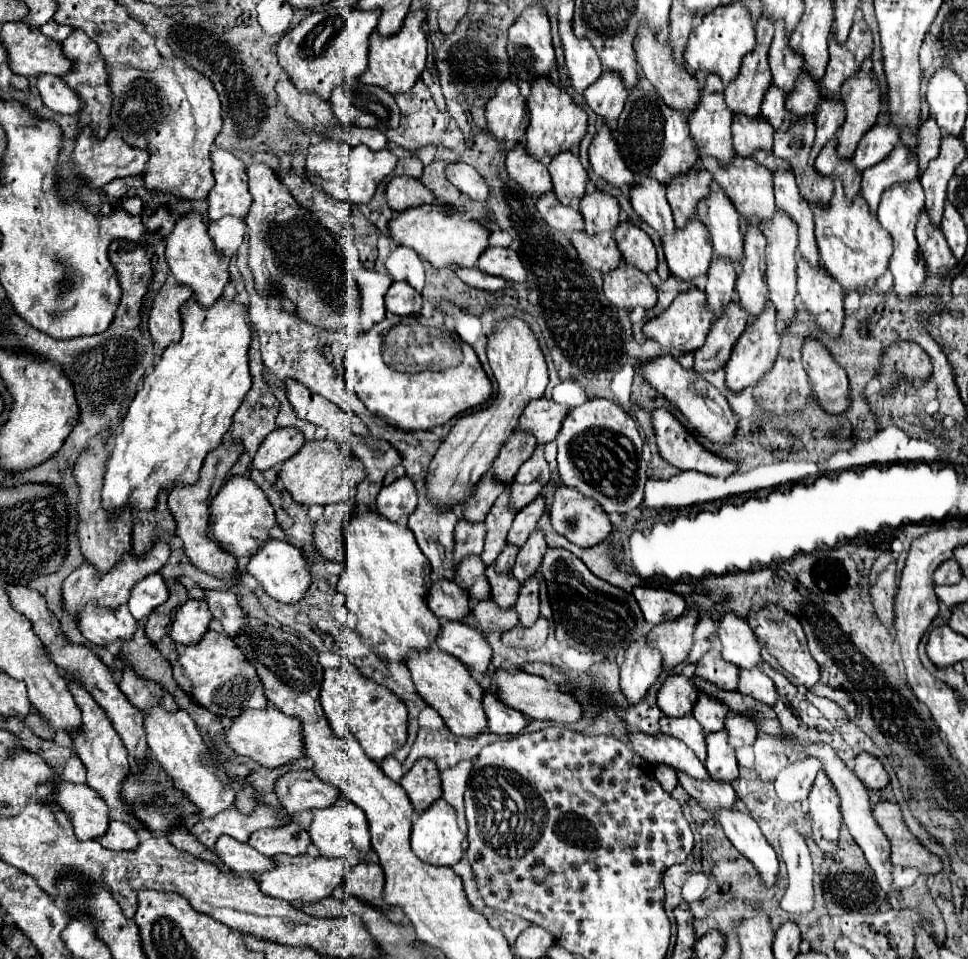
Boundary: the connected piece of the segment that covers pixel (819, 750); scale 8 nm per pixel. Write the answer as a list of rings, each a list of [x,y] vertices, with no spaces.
[[[816,742],[816,744],[808,744],[804,746],[804,752],[810,756],[810,758],[816,758],[822,762],[822,772],[828,776],[828,780],[834,784],[836,792],[838,792],[838,798],[840,798],[840,812],[842,812],[842,818],[844,818],[844,824],[846,828],[850,830],[854,842],[862,848],[870,868],[874,870],[874,876],[878,880],[878,884],[882,886],[882,890],[890,892],[890,882],[892,882],[892,866],[890,866],[890,842],[888,838],[884,836],[884,832],[880,830],[880,826],[874,822],[872,818],[872,812],[870,812],[870,804],[868,804],[868,790],[866,786],[852,774],[852,770],[838,758],[838,754],[832,750],[832,746],[824,744],[824,742]]]

